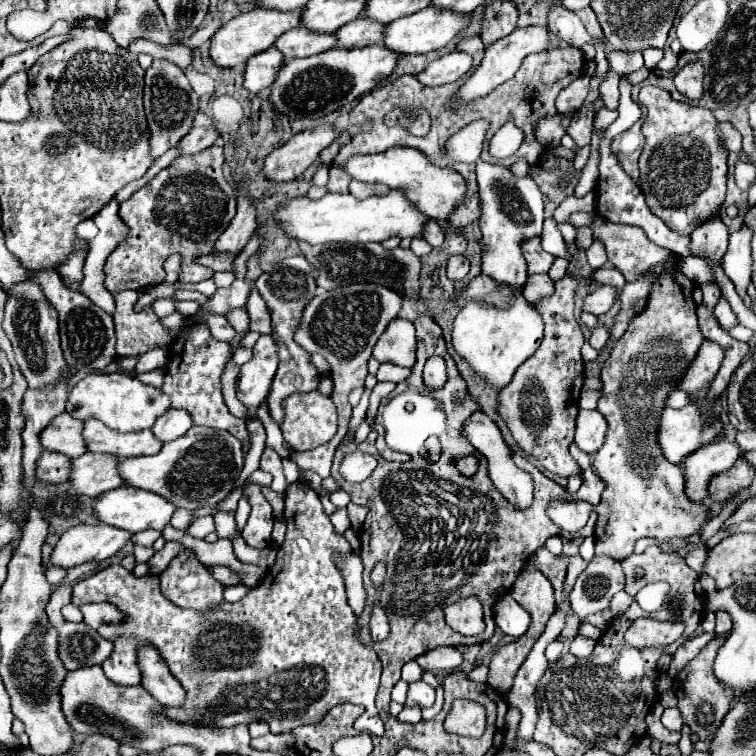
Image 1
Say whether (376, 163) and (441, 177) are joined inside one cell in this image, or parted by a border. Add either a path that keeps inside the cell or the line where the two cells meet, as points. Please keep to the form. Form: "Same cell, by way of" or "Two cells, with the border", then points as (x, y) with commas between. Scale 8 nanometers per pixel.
Same cell, by way of (437, 181)

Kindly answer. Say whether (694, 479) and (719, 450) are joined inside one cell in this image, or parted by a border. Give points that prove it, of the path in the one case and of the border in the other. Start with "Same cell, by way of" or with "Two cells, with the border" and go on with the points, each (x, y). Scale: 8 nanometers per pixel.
Same cell, by way of (701, 464)

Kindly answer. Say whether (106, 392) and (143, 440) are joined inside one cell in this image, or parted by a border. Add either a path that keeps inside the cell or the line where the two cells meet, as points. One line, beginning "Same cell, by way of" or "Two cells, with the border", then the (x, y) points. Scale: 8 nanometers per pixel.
Two cells, with the border (84, 421), (94, 418), (104, 422), (109, 428), (114, 428), (121, 432), (138, 432), (139, 430), (151, 429)

